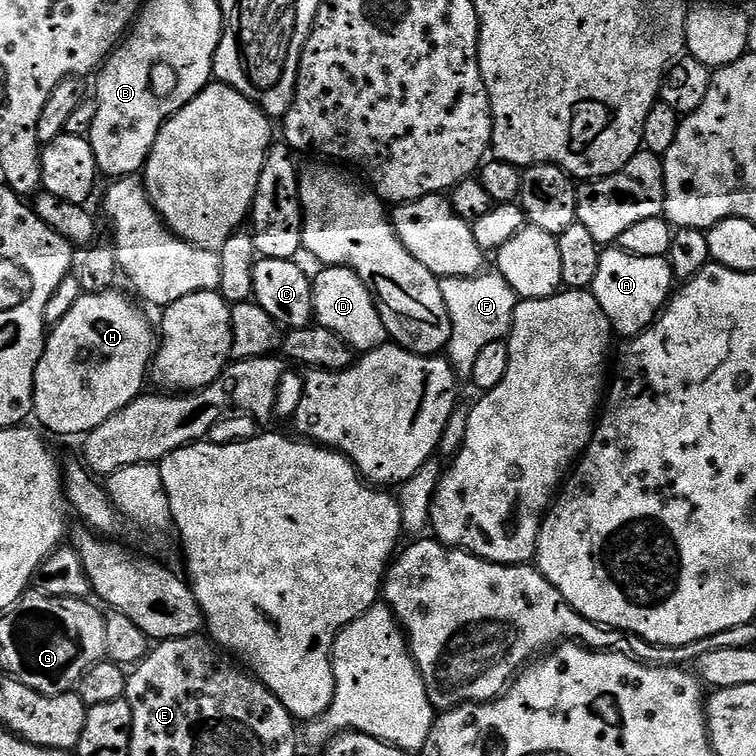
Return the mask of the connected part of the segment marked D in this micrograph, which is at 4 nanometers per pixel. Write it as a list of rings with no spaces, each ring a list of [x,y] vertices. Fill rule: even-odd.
[[[324,266],[320,273],[312,276],[312,297],[314,298],[314,320],[317,325],[334,334],[350,345],[357,353],[373,352],[383,344],[389,343],[390,337],[382,322],[382,314],[378,314],[376,300],[372,290],[358,278],[352,268]]]

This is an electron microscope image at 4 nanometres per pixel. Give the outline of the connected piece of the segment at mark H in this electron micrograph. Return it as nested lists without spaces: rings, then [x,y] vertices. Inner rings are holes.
[[[116,291],[81,295],[80,300],[70,306],[70,314],[66,314],[66,318],[59,320],[47,333],[44,353],[34,378],[32,399],[34,420],[37,420],[35,423],[45,433],[83,437],[102,426],[106,418],[118,414],[118,410],[125,408],[145,391],[144,379],[149,379],[150,365],[154,359],[154,328],[148,325],[143,312],[145,309],[135,299],[127,300],[122,293]]]

